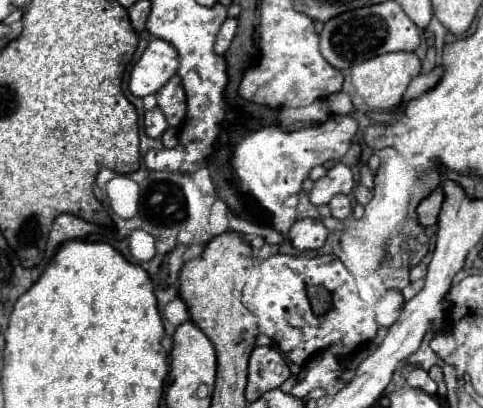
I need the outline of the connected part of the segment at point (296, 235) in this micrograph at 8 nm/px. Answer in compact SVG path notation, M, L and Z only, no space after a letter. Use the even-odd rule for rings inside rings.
M297 220L289 230L289 238L297 250L319 250L327 240L327 228L321 220Z

